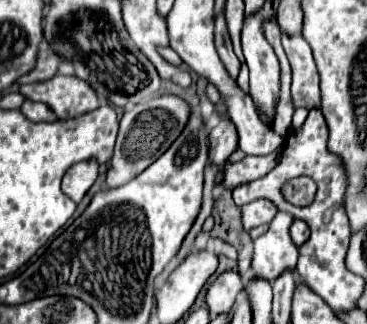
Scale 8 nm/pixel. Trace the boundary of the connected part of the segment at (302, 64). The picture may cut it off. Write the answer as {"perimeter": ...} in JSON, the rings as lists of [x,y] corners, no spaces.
{"perimeter":[[[282,33],[285,52],[289,56],[292,68],[291,94],[295,108],[319,108],[321,106],[321,90],[319,90],[319,72],[315,68],[315,60],[309,44],[303,36],[287,36]]]}

